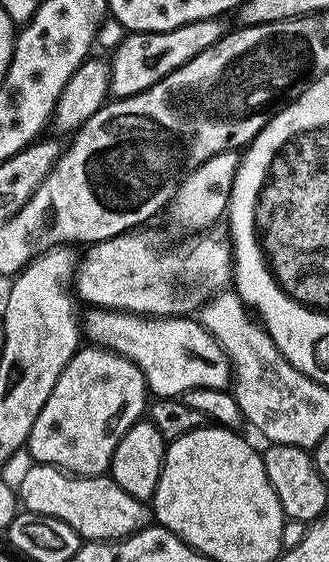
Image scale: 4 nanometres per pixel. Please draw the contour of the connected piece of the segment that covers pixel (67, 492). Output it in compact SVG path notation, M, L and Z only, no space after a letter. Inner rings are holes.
M31 463L28 466L19 485L17 481L17 496L26 512L61 519L87 541L120 541L130 533L147 528L148 506L129 495L129 491L122 489L110 476L77 477L54 465Z

